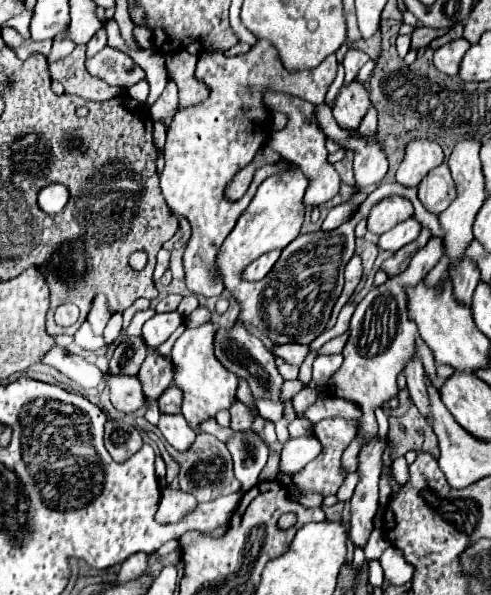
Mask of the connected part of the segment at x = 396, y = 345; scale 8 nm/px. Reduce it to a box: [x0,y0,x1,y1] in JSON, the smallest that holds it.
[328,236,442,473]

